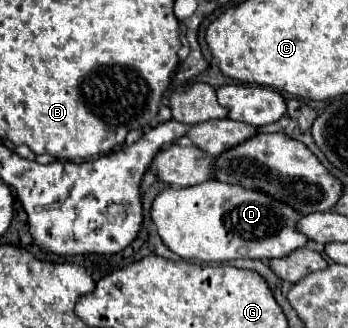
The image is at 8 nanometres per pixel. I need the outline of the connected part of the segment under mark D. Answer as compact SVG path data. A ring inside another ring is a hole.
M216 178L188 186L164 188L152 204L152 220L164 244L184 260L222 264L238 258L284 258L298 248L310 246L306 234L296 230L302 214L292 206L264 194L262 190L244 190L228 186Z

